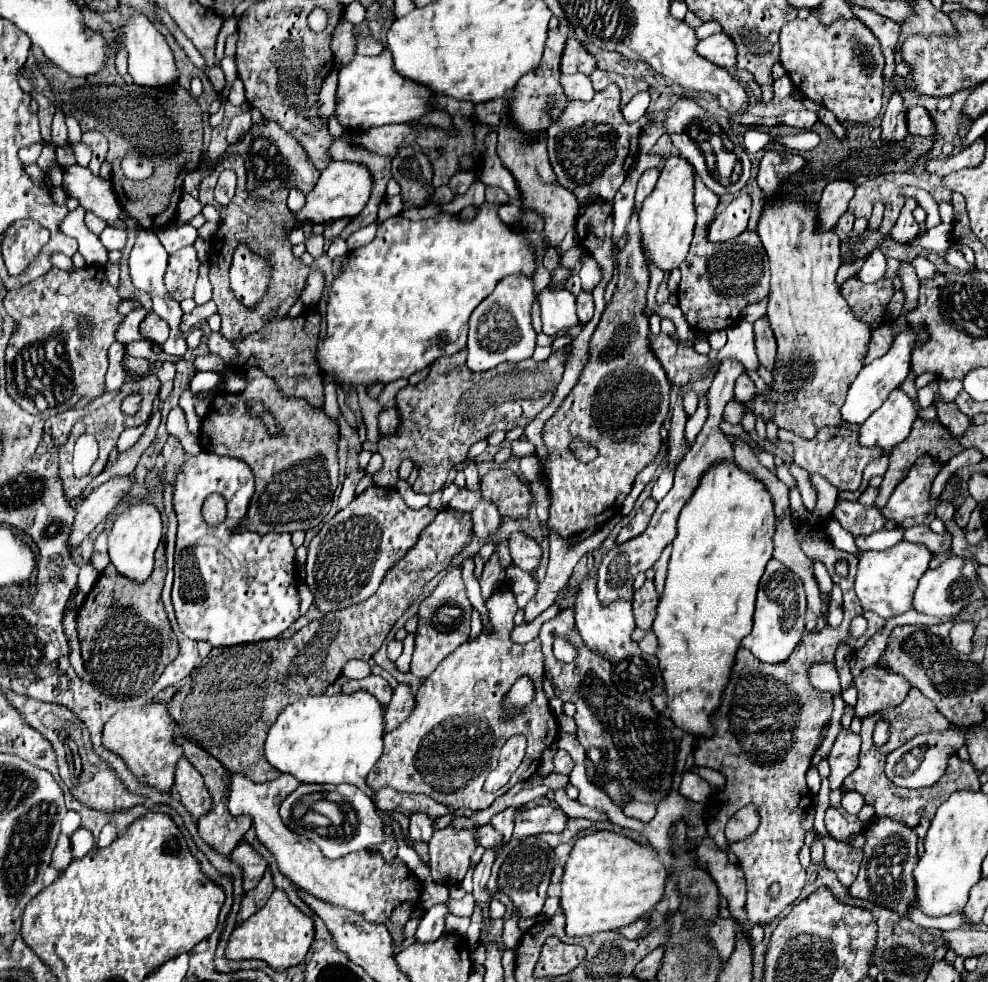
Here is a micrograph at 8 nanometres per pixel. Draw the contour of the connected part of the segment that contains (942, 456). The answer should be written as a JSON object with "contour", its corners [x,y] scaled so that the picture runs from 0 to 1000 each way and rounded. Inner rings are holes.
{"contour":[[[928,426],[928,428],[924,430],[924,436],[922,436],[920,444],[916,446],[916,452],[908,452],[908,456],[902,458],[900,477],[898,477],[898,481],[896,481],[896,485],[894,485],[892,495],[890,495],[890,505],[888,505],[888,509],[886,509],[886,515],[888,515],[888,517],[896,517],[896,513],[898,513],[898,509],[900,509],[902,501],[906,499],[906,495],[920,483],[922,475],[924,475],[932,464],[938,464],[938,462],[940,462],[946,470],[959,473],[959,470],[961,470],[967,462],[971,462],[973,458],[975,458],[975,454],[971,454],[971,452],[965,448],[965,444],[961,442],[961,438],[954,436],[950,430],[936,430],[936,428],[930,428],[930,426]]]}

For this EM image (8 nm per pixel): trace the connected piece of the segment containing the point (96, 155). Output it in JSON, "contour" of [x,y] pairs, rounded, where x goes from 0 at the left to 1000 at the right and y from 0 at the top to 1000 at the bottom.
{"contour":[[[90,132],[90,134],[84,134],[82,145],[94,151],[94,161],[90,165],[90,173],[98,179],[100,177],[100,169],[106,163],[106,157],[108,157],[108,143],[106,143],[106,138],[102,138],[102,134]]]}

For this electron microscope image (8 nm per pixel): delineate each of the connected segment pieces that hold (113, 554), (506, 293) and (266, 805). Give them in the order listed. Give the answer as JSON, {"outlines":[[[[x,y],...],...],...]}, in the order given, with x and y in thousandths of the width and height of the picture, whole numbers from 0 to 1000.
{"outlines":[[[[139,511],[133,513],[124,523],[120,523],[110,542],[110,568],[112,574],[118,578],[118,582],[129,587],[131,591],[145,595],[153,587],[155,564],[163,552],[163,542],[165,542],[163,523],[155,513]]],[[[519,279],[519,281],[511,281],[511,285],[507,285],[503,289],[503,293],[479,316],[477,324],[475,324],[475,340],[473,340],[473,373],[479,379],[487,379],[487,377],[495,377],[501,375],[507,369],[527,369],[531,365],[537,365],[539,356],[541,356],[541,336],[537,332],[537,310],[539,310],[539,285],[527,279]]],[[[232,786],[232,800],[230,800],[230,821],[234,831],[254,831],[258,851],[260,855],[272,864],[272,868],[278,872],[280,884],[286,892],[290,892],[297,900],[301,900],[305,906],[333,919],[345,925],[353,925],[365,933],[369,933],[373,939],[390,941],[398,953],[400,961],[406,961],[406,949],[410,939],[414,937],[414,931],[422,925],[424,912],[426,912],[426,898],[424,894],[404,876],[400,874],[398,880],[390,880],[386,870],[376,872],[373,868],[355,868],[353,872],[333,876],[325,870],[321,859],[317,855],[307,853],[293,843],[288,843],[282,821],[301,802],[301,794],[293,788],[282,790],[280,794],[258,798],[250,790],[242,786]]]]}

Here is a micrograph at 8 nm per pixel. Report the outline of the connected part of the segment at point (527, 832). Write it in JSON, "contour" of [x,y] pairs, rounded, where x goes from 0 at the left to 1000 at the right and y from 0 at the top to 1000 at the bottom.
{"contour":[[[537,821],[521,827],[519,853],[529,855],[533,851],[544,851],[550,847],[568,847],[574,839],[574,829],[560,821]]]}

